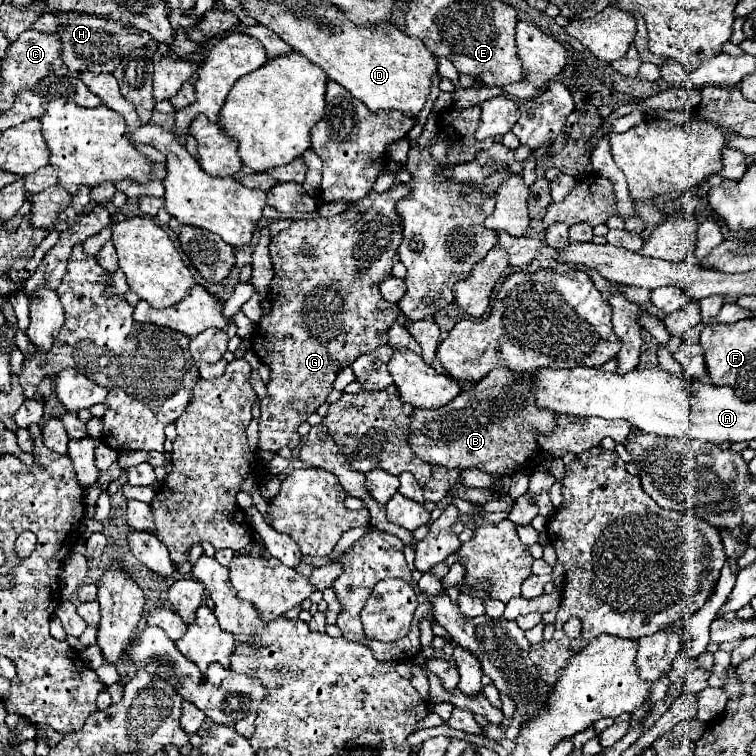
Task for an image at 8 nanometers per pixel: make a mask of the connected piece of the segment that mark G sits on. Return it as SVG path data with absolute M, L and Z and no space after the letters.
M397 184L385 192L369 192L369 196L365 196L363 200L357 200L357 202L351 202L349 208L333 218L309 218L309 220L295 220L291 222L289 230L285 230L283 234L279 234L277 238L271 240L271 246L269 246L269 252L271 252L271 258L273 258L273 268L275 268L275 276L271 280L271 286L269 286L269 302L271 302L271 314L267 318L261 318L259 324L255 326L253 334L251 334L251 344L253 344L253 350L255 354L259 356L259 360L269 366L271 370L271 382L267 384L267 398L261 400L261 418L259 418L259 448L261 450L271 450L271 452L277 452L279 448L283 446L289 446L289 448L295 448L299 446L301 438L297 434L297 426L303 424L309 414L313 414L327 398L327 394L333 390L331 384L335 380L335 376L351 366L355 362L357 356L361 354L371 354L375 352L379 346L385 346L387 344L387 332L391 328L391 324L397 320L397 314L399 314L399 308L395 302L387 302L381 292L379 292L379 284L381 280L385 280L385 276L391 274L391 268L393 264L399 260L399 246L401 246L401 240L403 240L403 224L401 224L401 216L397 212L397 202L403 200L405 196L409 196L411 188L409 184Z

